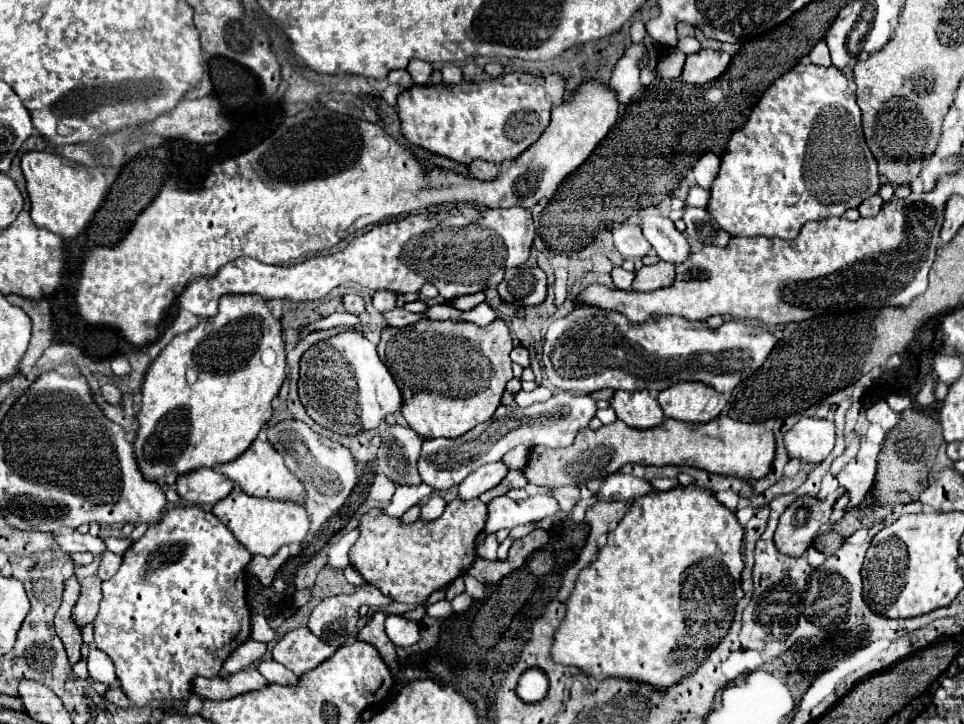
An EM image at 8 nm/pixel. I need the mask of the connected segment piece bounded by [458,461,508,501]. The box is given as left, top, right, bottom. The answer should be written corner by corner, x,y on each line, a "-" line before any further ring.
502,461
476,469
458,485
458,499
470,501
470,499
480,497
484,491
498,485
506,477
506,473
508,473
508,467

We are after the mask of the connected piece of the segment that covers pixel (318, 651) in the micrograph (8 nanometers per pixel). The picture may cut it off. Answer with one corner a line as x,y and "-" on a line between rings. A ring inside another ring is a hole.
300,627
284,633
276,641
272,649
272,659
282,663
300,677
318,667
320,663
324,663
334,651
336,647
312,635
308,627

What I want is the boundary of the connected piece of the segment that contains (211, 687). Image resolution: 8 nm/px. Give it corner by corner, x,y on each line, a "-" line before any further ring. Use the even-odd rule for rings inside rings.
248,667
248,669
242,669
242,671
228,675
228,677
222,677
222,675
212,677
212,679
198,677
194,681
194,693
198,693
204,699
222,701
222,699
230,699
230,697
242,695
248,691
262,689
266,685
270,685
270,683
258,673
258,669

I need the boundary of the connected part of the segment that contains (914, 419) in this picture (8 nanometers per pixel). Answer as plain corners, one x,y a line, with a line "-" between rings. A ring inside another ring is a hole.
906,409
902,413
902,421
886,433
882,451
878,453
878,469
872,489
860,505
860,515
864,515
864,525
876,525
886,519
888,513
894,511
900,503
918,501
920,493
928,487
930,469
936,459
938,447
944,443
940,423
918,409

